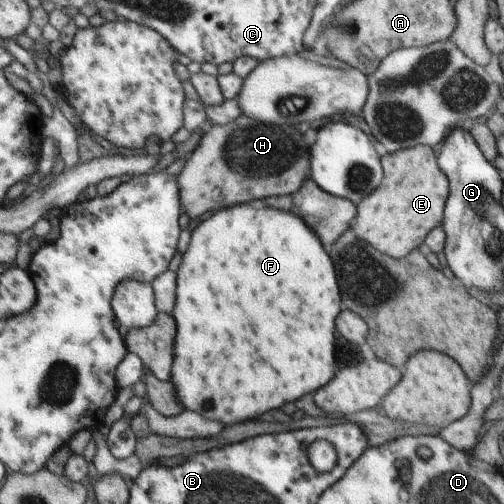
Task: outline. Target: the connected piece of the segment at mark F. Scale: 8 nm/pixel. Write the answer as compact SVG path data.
M256 202L256 208L252 212L252 206L234 206L228 210L220 210L212 214L206 222L200 224L200 228L193 232L186 250L179 264L178 282L176 282L176 306L172 316L176 318L176 326L180 326L180 334L176 334L176 370L172 370L172 384L176 388L176 400L188 408L196 410L200 416L208 420L222 422L226 426L254 420L260 414L268 410L276 410L286 402L294 402L302 398L304 394L310 394L318 390L320 386L328 384L334 378L334 338L336 332L336 316L340 314L340 290L334 274L334 266L326 250L322 248L320 240L312 230L308 230L298 218L274 212L266 208L262 202Z

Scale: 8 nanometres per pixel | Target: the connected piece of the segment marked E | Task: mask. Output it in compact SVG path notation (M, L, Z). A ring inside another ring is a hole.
M428 145L409 146L404 150L387 153L381 158L381 164L384 168L384 180L370 196L357 204L357 215L351 230L356 236L370 242L382 254L399 259L418 248L424 242L424 236L442 222L445 202L449 195L449 180L444 171L438 168L436 149Z

